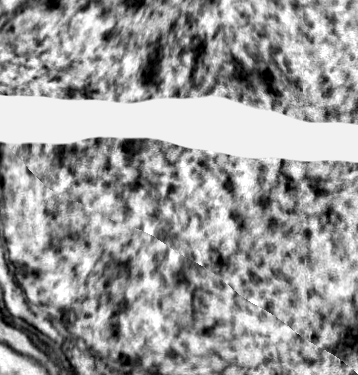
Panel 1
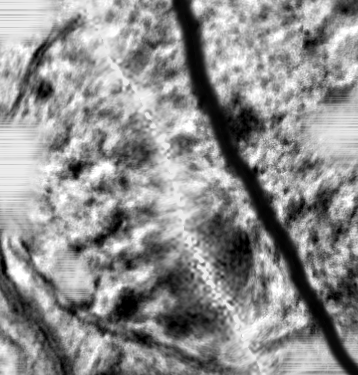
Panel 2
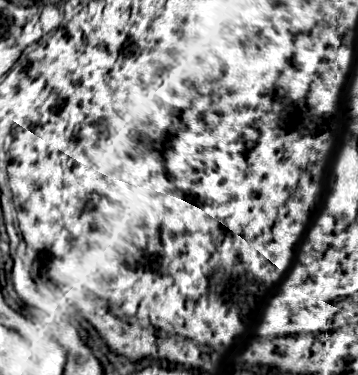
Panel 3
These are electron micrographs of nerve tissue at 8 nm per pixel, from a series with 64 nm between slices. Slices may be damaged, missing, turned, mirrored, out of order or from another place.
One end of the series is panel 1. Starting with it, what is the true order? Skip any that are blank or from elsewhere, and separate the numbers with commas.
1, 3, 2

